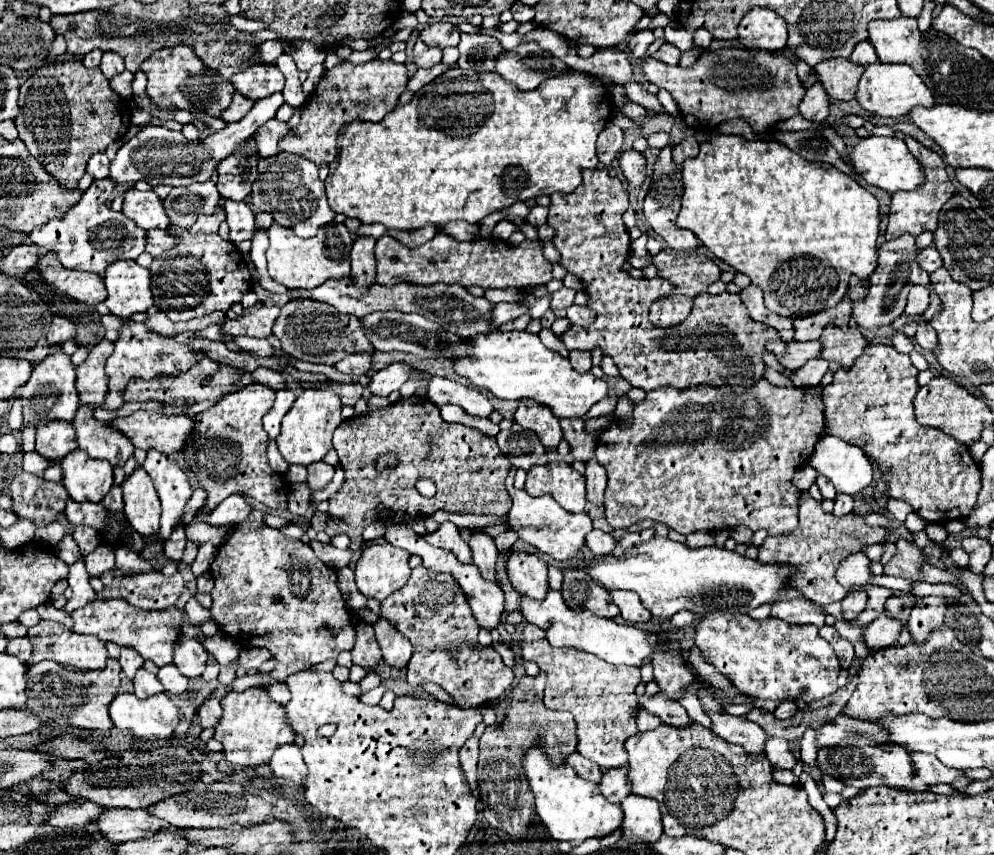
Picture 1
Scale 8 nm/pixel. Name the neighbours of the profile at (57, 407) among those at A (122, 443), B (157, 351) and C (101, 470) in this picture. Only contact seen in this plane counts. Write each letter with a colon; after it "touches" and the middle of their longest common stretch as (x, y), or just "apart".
A: touches (75, 413)
B: apart
C: apart

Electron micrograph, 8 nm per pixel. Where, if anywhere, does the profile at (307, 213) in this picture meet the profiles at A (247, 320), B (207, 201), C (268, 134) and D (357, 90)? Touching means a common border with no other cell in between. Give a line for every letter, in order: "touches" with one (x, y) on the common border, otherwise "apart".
A: apart
B: apart
C: touches (269, 156)
D: touches (300, 156)

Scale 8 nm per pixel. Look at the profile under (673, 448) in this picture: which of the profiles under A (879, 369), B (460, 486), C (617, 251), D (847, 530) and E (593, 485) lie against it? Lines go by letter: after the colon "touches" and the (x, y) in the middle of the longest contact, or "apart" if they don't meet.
A: touches (823, 408)
B: apart
C: touches (673, 388)
D: touches (797, 520)
E: touches (606, 477)

